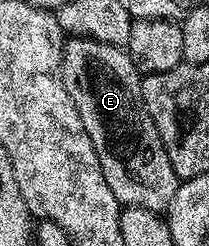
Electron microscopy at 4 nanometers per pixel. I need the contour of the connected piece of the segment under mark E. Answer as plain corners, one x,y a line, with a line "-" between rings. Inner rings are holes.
66,38
61,49
61,76
73,107
79,109
79,121
83,121
87,137
91,137
95,157
99,157
99,169
103,169
103,181
107,181
111,193
115,193
126,207
146,207
158,213
164,212
171,197
175,197
179,180
175,169
171,169
167,149
163,149
163,141
145,108
139,68
129,58
128,50
94,39

